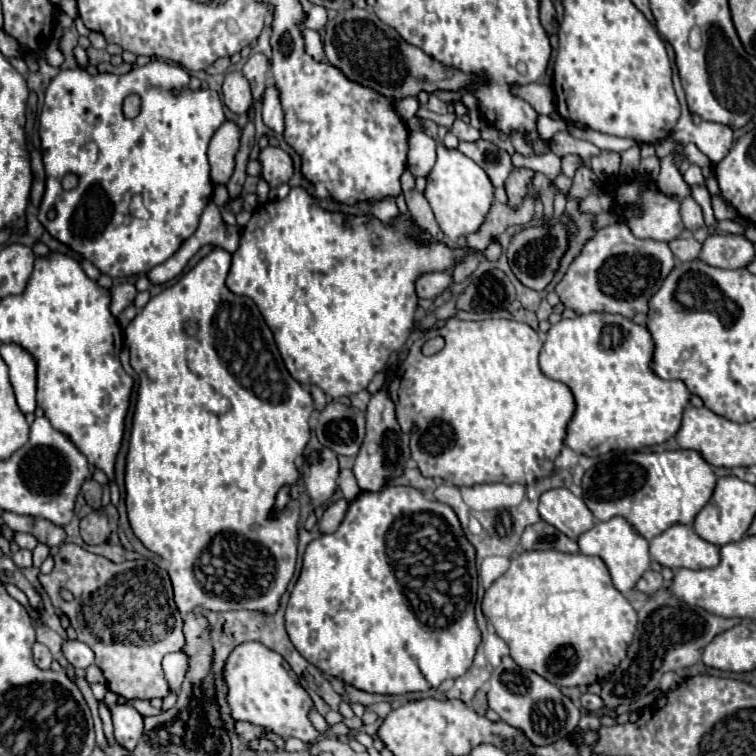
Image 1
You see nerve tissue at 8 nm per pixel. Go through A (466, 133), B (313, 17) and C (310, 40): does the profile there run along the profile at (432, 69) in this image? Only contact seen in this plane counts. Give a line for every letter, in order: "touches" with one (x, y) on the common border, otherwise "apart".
A: apart
B: touches (325, 24)
C: touches (322, 46)

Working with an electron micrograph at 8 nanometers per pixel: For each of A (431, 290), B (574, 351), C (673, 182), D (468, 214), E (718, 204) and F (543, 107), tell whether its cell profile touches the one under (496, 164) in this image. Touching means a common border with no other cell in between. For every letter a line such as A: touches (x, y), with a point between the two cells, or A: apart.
A: apart
B: apart
C: apart
D: touches (477, 165)
E: apart
F: apart

